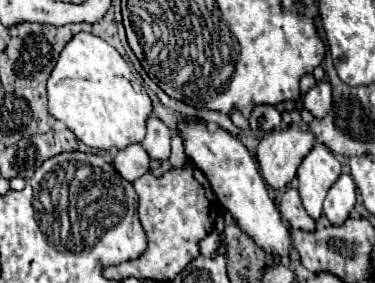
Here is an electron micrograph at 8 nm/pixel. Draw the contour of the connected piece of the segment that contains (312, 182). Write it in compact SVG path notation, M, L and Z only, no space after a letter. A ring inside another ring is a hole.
M316 144L302 160L298 168L298 194L310 218L318 220L322 216L322 202L340 174L340 162L324 144Z

